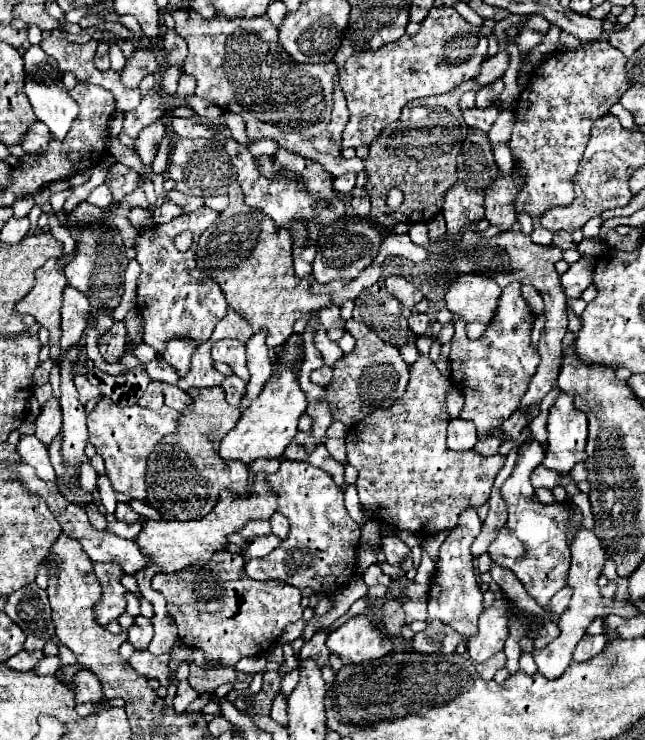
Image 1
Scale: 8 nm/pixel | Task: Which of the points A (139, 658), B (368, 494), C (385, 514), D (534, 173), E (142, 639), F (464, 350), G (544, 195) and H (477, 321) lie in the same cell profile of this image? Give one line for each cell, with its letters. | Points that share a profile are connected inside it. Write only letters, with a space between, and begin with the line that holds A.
A
B C
D G
E
F
H

